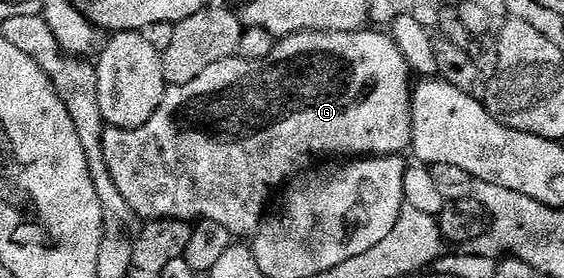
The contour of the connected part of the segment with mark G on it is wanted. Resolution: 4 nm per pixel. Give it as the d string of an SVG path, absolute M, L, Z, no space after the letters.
M384 30L368 32L295 32L293 36L283 37L277 43L274 58L266 60L242 60L233 58L214 62L214 66L202 70L194 82L171 85L165 91L158 110L146 122L137 128L105 127L102 140L102 152L106 154L106 166L110 170L110 178L114 178L114 186L122 193L122 198L130 202L141 221L149 220L186 220L199 222L213 220L232 232L233 237L255 237L260 224L266 215L266 209L277 190L283 189L293 178L311 169L319 156L324 158L367 158L369 156L400 156L412 147L412 89L414 76L408 62L400 52L392 36Z

